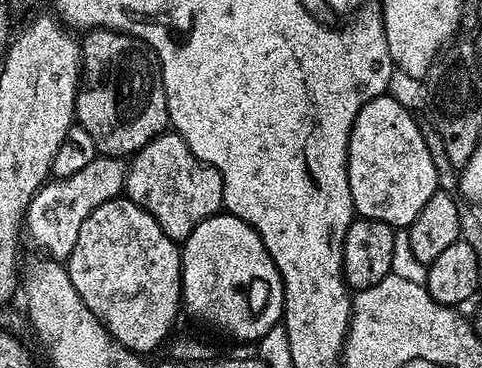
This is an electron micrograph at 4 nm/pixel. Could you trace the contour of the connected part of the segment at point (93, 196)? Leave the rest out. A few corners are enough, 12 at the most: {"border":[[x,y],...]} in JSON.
{"border":[[96,155],[48,179],[26,235],[66,261],[97,206],[124,191],[128,165]]}

